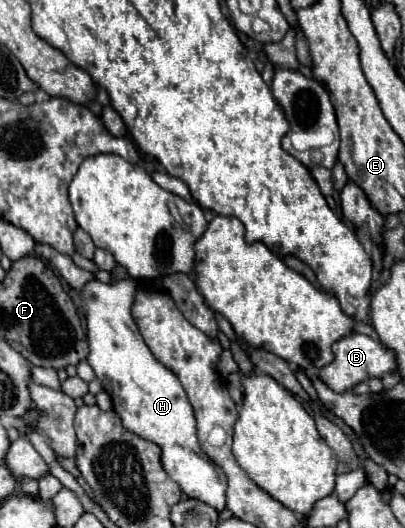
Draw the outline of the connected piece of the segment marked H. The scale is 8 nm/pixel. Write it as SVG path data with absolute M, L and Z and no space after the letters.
M126 278L116 284L102 284L98 280L86 284L82 298L88 308L88 364L110 394L114 412L118 412L124 428L160 448L164 472L188 498L196 498L222 512L226 508L226 486L220 482L216 466L198 444L196 418L180 380L152 356L134 324L130 314L134 290L134 278Z

